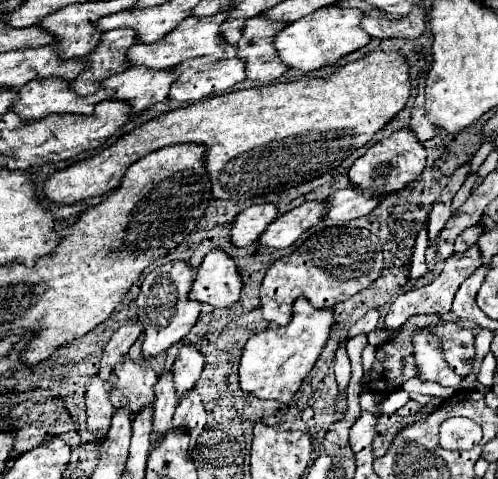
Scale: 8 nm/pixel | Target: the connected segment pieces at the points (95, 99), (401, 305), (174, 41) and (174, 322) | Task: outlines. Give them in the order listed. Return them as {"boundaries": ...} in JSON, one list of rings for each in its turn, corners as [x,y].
{"boundaries":[[[[46,77],[44,81],[30,81],[18,89],[20,99],[14,103],[12,111],[22,119],[42,119],[50,113],[82,113],[94,111],[96,103],[112,99],[108,89],[100,89],[94,95],[78,95],[68,89],[70,81],[60,81],[60,77]]],[[[472,245],[472,247],[470,247],[466,253],[462,253],[462,255],[450,255],[450,259],[444,261],[442,273],[440,273],[430,285],[420,287],[420,289],[414,289],[414,291],[408,291],[408,293],[396,297],[396,301],[390,305],[390,311],[388,311],[388,315],[386,315],[384,325],[386,325],[388,329],[400,329],[412,315],[438,315],[438,317],[446,315],[446,313],[450,311],[450,307],[452,307],[452,299],[454,299],[458,287],[460,287],[480,265],[482,265],[482,257],[480,257],[478,245]]],[[[220,13],[220,15],[212,15],[212,17],[188,17],[186,21],[180,23],[178,29],[174,29],[172,33],[168,33],[166,37],[162,37],[156,43],[136,43],[132,45],[132,49],[128,51],[128,61],[132,65],[146,65],[150,69],[168,69],[174,65],[180,65],[188,59],[194,57],[202,57],[202,55],[210,55],[216,59],[232,59],[236,57],[236,45],[230,45],[224,41],[224,35],[220,31],[220,25],[228,19],[228,13]]],[[[170,261],[162,267],[156,267],[152,273],[148,273],[142,281],[140,295],[136,299],[138,305],[138,319],[144,325],[144,343],[142,343],[142,355],[146,359],[152,359],[164,351],[168,351],[172,345],[180,343],[200,315],[200,303],[188,299],[190,285],[194,281],[192,277],[194,269],[184,261]]]]}

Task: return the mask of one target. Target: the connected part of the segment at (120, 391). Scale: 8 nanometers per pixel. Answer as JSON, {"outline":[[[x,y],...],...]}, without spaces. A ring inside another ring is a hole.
{"outline":[[[128,359],[126,363],[116,365],[114,373],[118,379],[110,393],[110,401],[116,409],[122,407],[122,399],[126,399],[130,415],[136,417],[144,407],[154,403],[154,385],[158,381],[154,371],[148,371]]]}

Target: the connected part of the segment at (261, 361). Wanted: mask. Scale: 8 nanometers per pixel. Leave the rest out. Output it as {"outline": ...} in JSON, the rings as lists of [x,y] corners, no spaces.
{"outline":[[[304,297],[296,299],[292,321],[286,327],[278,329],[264,329],[254,333],[240,359],[240,385],[246,393],[252,393],[258,399],[274,399],[280,403],[288,403],[296,391],[300,389],[302,381],[306,379],[308,371],[318,361],[330,329],[334,325],[334,311],[332,309],[316,309],[304,301]]]}

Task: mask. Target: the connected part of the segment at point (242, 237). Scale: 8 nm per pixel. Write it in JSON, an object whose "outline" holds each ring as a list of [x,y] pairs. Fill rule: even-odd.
{"outline":[[[272,203],[252,205],[242,213],[238,213],[230,227],[232,245],[236,247],[252,245],[264,233],[264,229],[276,219],[276,215],[278,215],[278,209]]]}

